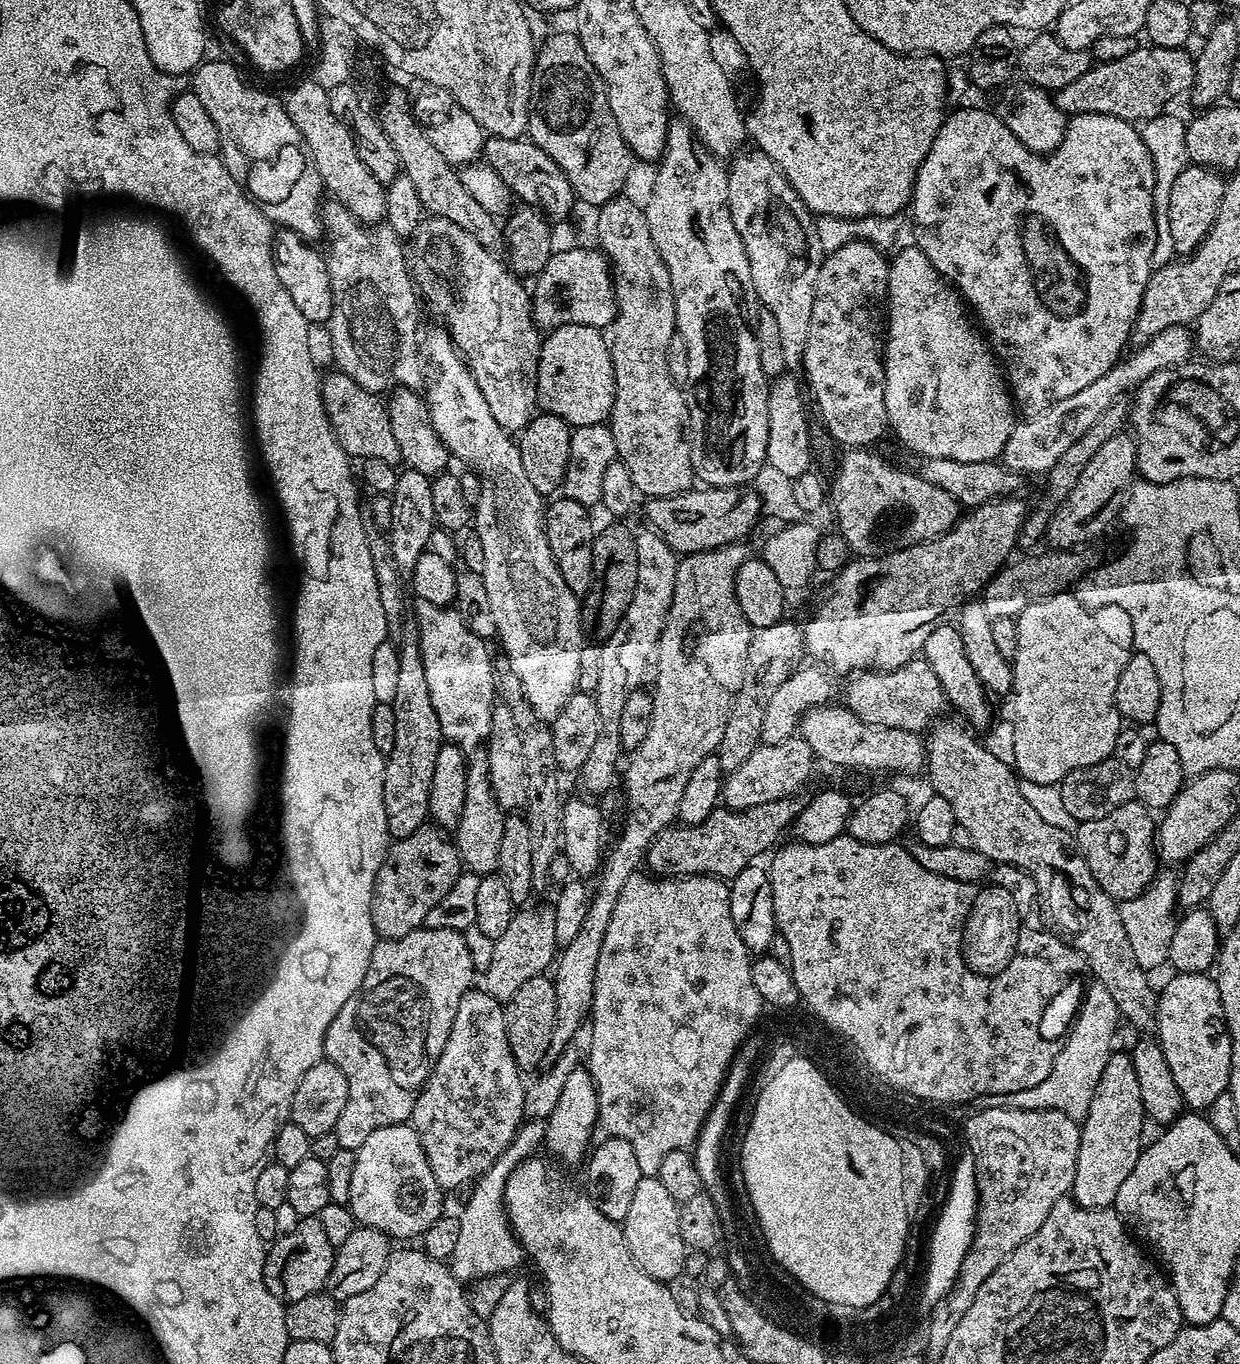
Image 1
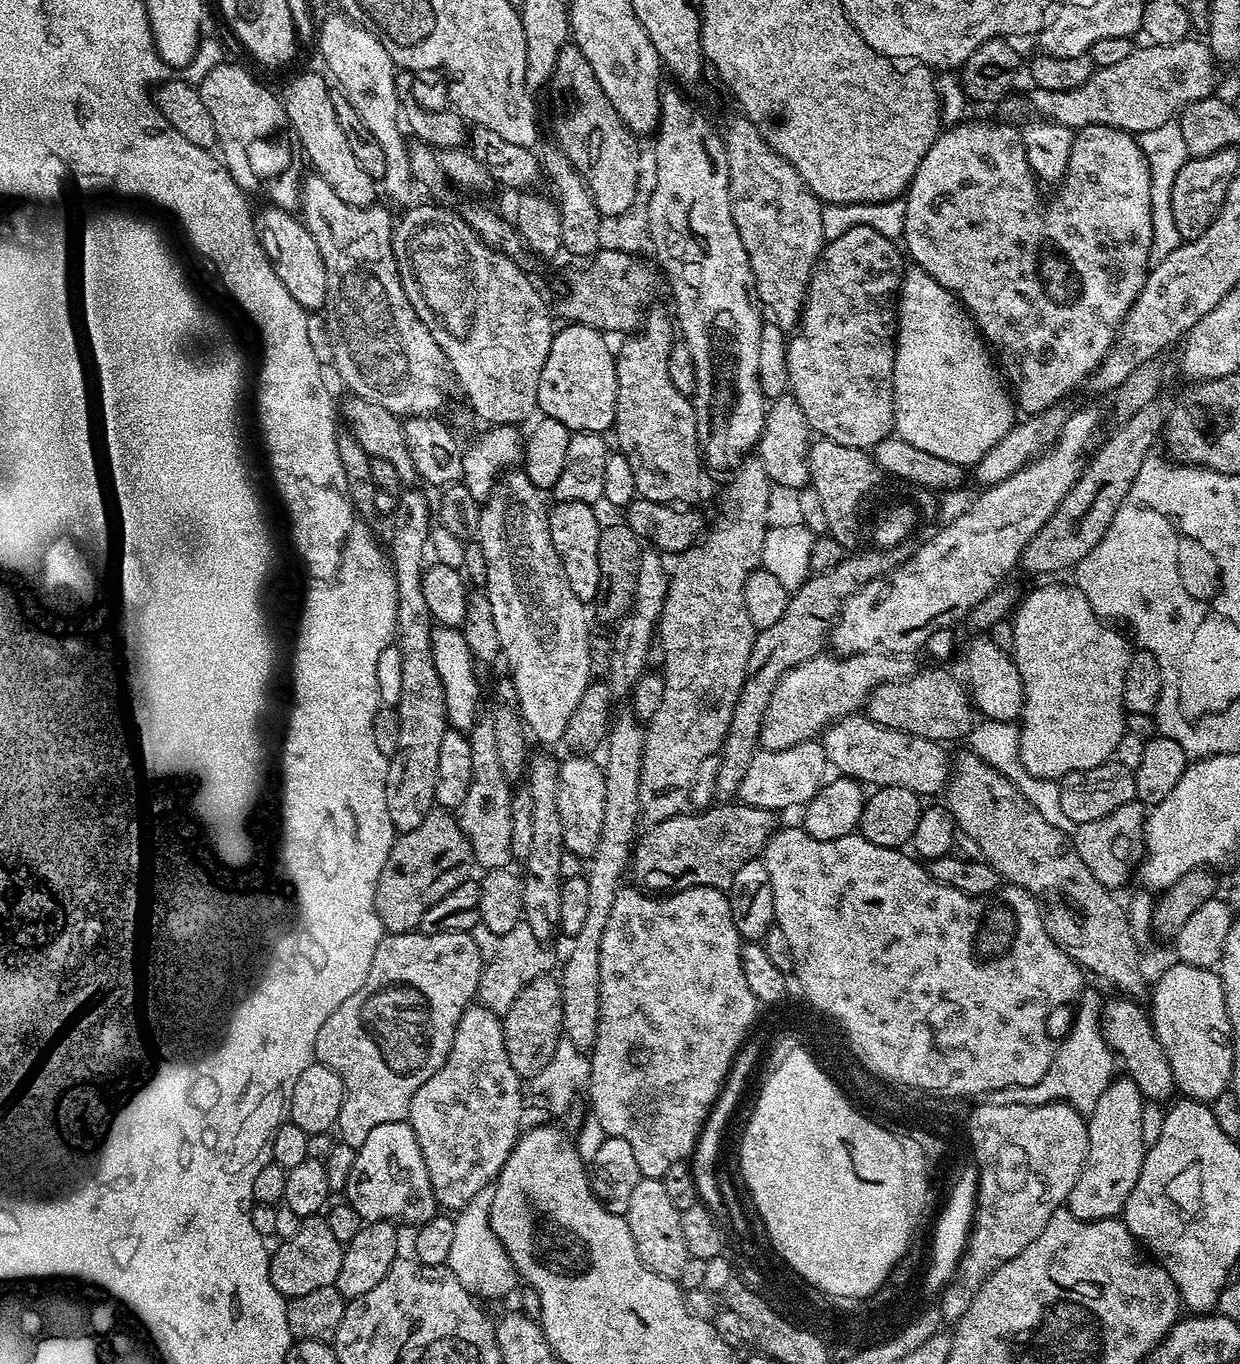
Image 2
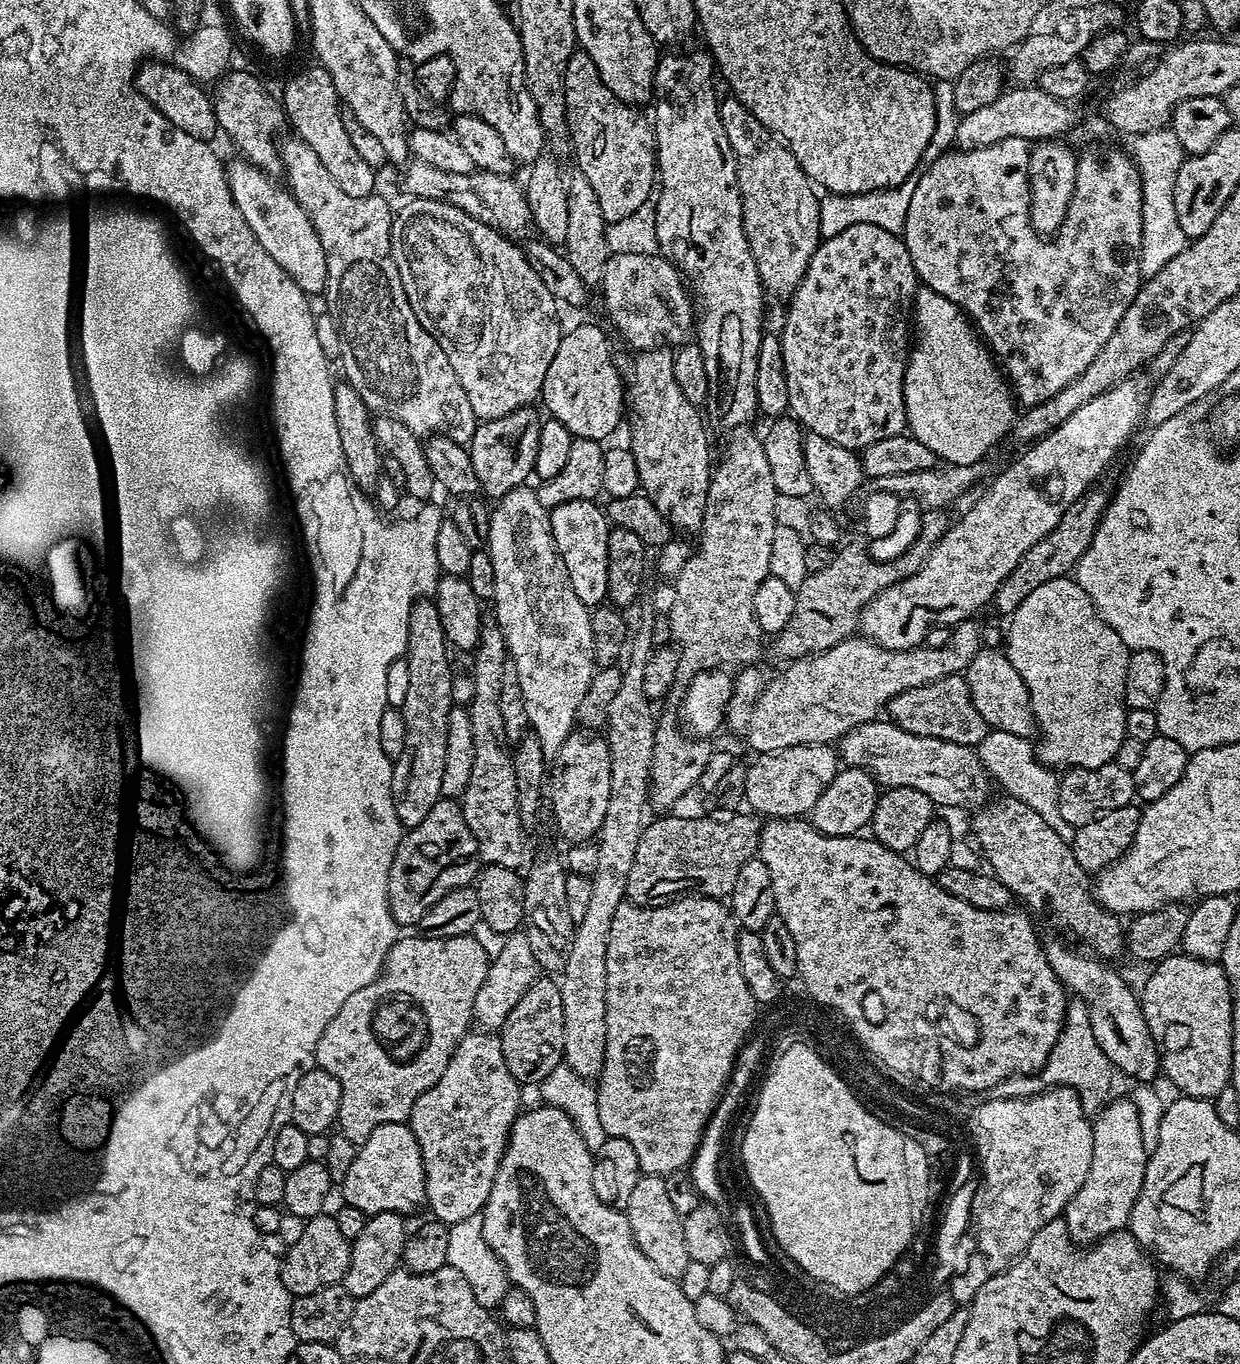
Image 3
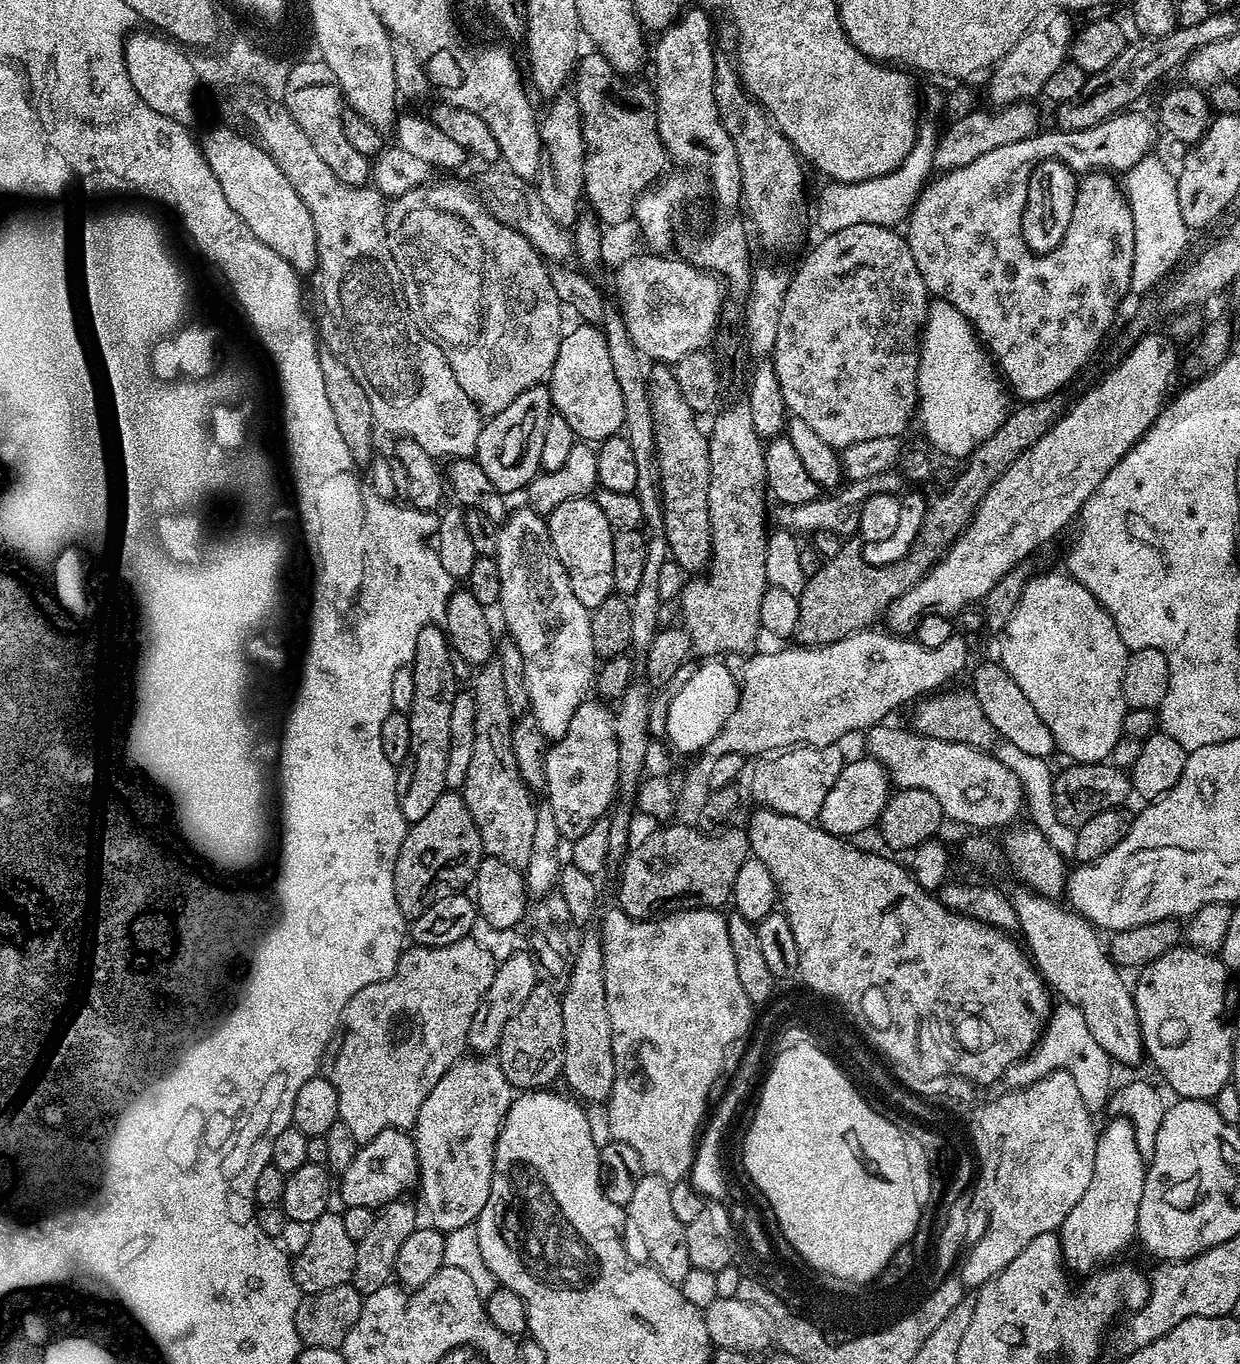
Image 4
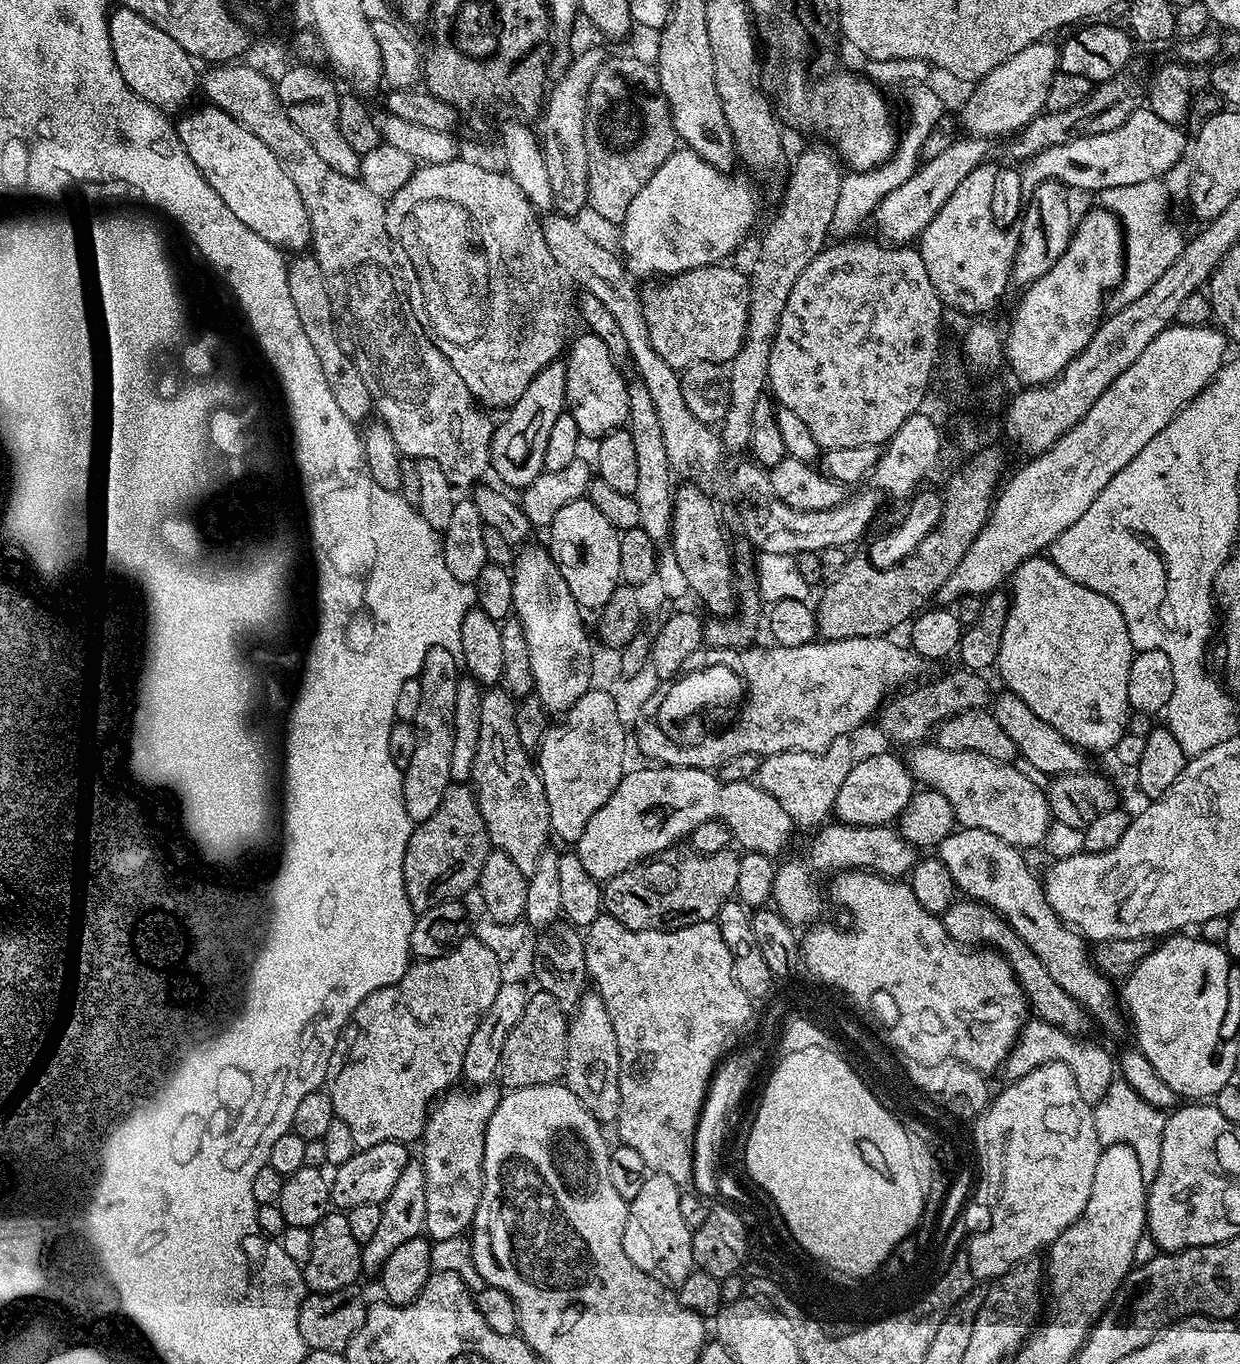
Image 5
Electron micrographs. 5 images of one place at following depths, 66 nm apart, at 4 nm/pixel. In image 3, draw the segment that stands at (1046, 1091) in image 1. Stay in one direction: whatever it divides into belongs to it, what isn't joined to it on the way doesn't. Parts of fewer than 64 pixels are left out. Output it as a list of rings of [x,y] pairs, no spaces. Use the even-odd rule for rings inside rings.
[[[1075,998],[1069,999],[1068,1011],[1064,1014],[1064,1028],[1060,1032],[1054,1050],[1050,1050],[1050,1058],[1042,1070],[1031,1076],[1011,1076],[998,1086],[987,1088],[986,1096],[989,1100],[1005,1100],[1006,1098],[1026,1098],[1048,1088],[1072,1088],[1082,1102],[1082,1110],[1089,1114],[1099,1113],[1107,1105],[1112,1092],[1112,1076],[1114,1069],[1106,1054],[1102,1054],[1100,1047],[1094,1042],[1090,1030],[1090,1014],[1088,1007]]]

